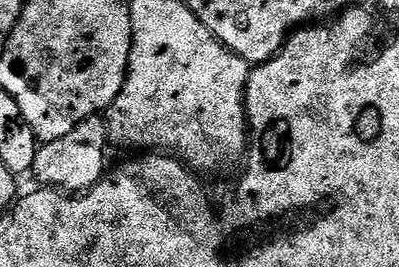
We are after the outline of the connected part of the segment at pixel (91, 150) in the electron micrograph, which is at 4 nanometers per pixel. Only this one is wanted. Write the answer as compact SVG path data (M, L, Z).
M103 115L91 116L78 122L70 134L37 147L31 175L37 176L43 187L55 188L65 194L87 192L104 179L104 151L109 151L109 148L107 119Z

